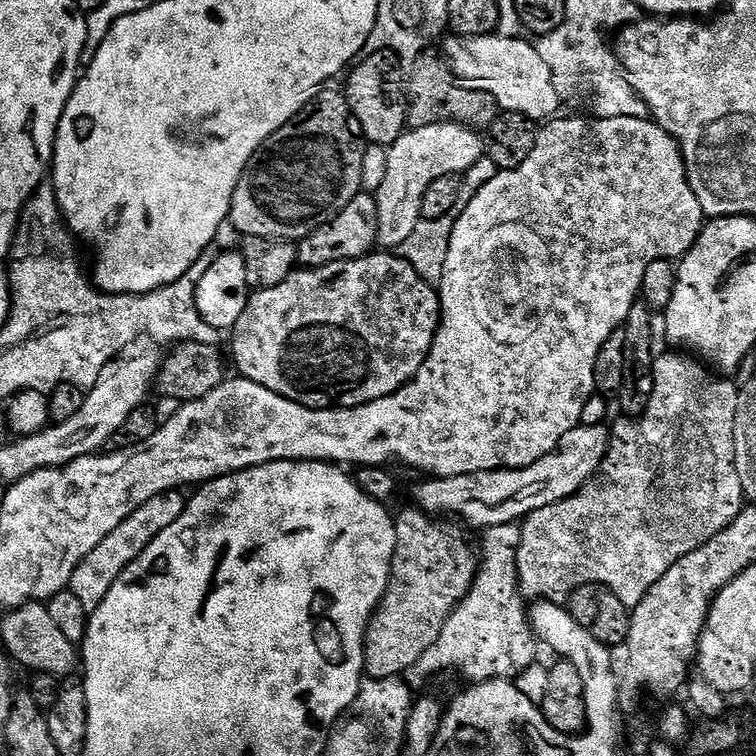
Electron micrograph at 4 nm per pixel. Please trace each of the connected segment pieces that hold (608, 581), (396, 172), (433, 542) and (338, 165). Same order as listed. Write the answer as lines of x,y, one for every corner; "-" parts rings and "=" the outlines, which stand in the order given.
665,354
655,357
652,368
654,392
649,406
639,419
620,418
616,425
611,425
608,452
604,455
604,461
600,464
596,475
591,476
570,498
562,502
554,502
550,506
542,506
542,510
534,510
529,516
524,517
520,524
522,542
518,548
516,565
520,591
529,601
563,605
582,586
601,584
602,587
609,588
628,609
634,609
638,606
638,602
642,602
642,598
646,598
650,586
654,586
654,582
658,582
658,578
662,578
662,574
666,574
666,570
670,570
674,562
686,558
686,554
710,542
718,533
726,530
726,526
730,526
740,512
744,511
746,507
744,491
742,482
738,482
738,470
734,462
734,418
738,418
740,388
728,381
731,379
709,370
699,359
688,354
676,355
680,356
=
437,122
409,127
388,148
389,162
382,186
374,192
378,206
377,245
398,250
409,238
422,217
422,198
430,182
443,176
465,174
486,155
486,140
475,127
464,122
=
411,506
405,510
396,520
396,553
392,559
392,573
388,579
388,589
384,592
383,598
380,600
380,606
372,615
372,621
368,624
368,633
364,639
364,671
367,679
377,680
378,678
394,678
395,676
403,677
406,670
410,670
410,666
414,666
414,662
418,662
418,658
422,658
422,654
426,654
426,650
430,650
430,646
434,646
434,642
438,642
438,634
442,634
442,626
446,626
446,618
450,618
450,614
458,607
466,598
466,594
472,589
472,583
476,580
476,569
478,567
478,552
472,549
470,541
464,537
465,529
463,527
455,528
455,523
448,522
443,528
440,524
435,524
435,519
430,518
429,513
421,510
419,507
=
324,86
319,89
309,99
304,107
300,108
294,115
290,117
280,128
272,132
266,138
266,142
260,144
260,149
250,158
250,162
246,166
246,170
242,174
242,178
238,182
238,186
234,190
234,198
232,199
232,210
230,213
230,224
240,231
241,237
257,236
258,238
266,238
267,240
282,240
285,242
299,242
307,236
317,232
324,224
329,224
335,216
342,210
346,210
346,206
350,206
350,202
355,196
361,195
364,187
362,170
363,156
366,147
364,138
364,128
358,122
358,118
352,112
352,106
348,102
348,93
343,87
332,88
333,86

